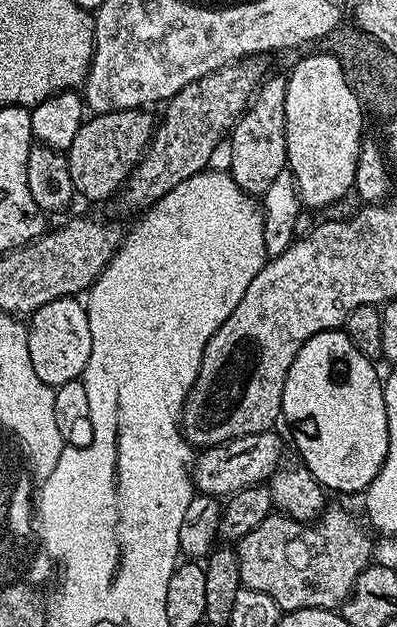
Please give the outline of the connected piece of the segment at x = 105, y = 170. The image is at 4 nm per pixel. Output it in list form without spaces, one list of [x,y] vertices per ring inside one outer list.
[[[136,109],[110,111],[104,115],[92,114],[81,125],[81,129],[77,129],[77,137],[73,137],[73,145],[69,145],[69,149],[65,152],[76,196],[84,195],[87,199],[107,199],[111,194],[112,198],[122,188],[135,166],[141,161],[141,157],[146,153],[151,137],[155,134],[157,119],[149,112],[150,110],[147,109]]]

